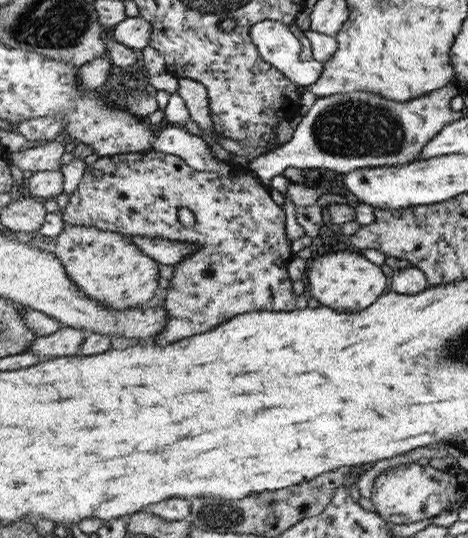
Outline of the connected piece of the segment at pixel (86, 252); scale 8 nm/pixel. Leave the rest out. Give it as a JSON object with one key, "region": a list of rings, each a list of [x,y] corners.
{"region":[[[64,222],[63,232],[55,239],[56,247],[52,252],[64,264],[69,278],[82,292],[109,309],[122,311],[136,307],[156,295],[160,263],[140,251],[129,240],[129,236]]]}

